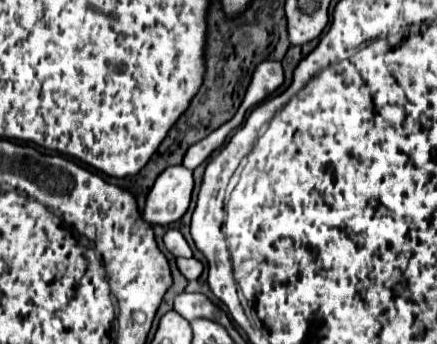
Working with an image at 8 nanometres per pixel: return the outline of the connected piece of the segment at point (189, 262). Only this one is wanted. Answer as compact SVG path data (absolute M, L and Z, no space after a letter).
M176 258L176 264L186 280L196 280L202 274L202 262L196 258Z

